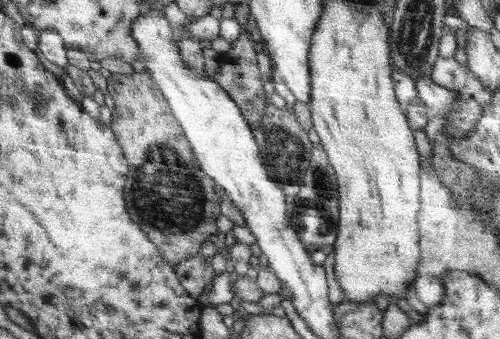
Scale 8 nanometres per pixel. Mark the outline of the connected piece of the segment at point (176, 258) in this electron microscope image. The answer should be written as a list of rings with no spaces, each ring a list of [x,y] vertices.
[[[147,71],[133,74],[114,73],[109,78],[109,86],[111,86],[111,95],[113,95],[116,102],[116,107],[113,109],[114,121],[112,128],[117,134],[119,142],[122,144],[127,160],[131,160],[131,176],[127,176],[127,204],[131,204],[131,220],[135,220],[137,224],[143,224],[143,228],[147,228],[147,236],[159,247],[159,252],[162,252],[163,259],[171,266],[177,266],[185,260],[191,259],[193,256],[199,256],[203,252],[203,244],[207,244],[211,240],[211,236],[219,233],[218,216],[223,216],[222,202],[223,193],[219,184],[207,176],[202,170],[199,170],[198,159],[195,160],[193,152],[191,152],[190,143],[186,138],[185,130],[178,124],[177,118],[174,117],[173,110],[170,108],[166,97],[162,95],[162,89],[155,83],[153,77]]]

